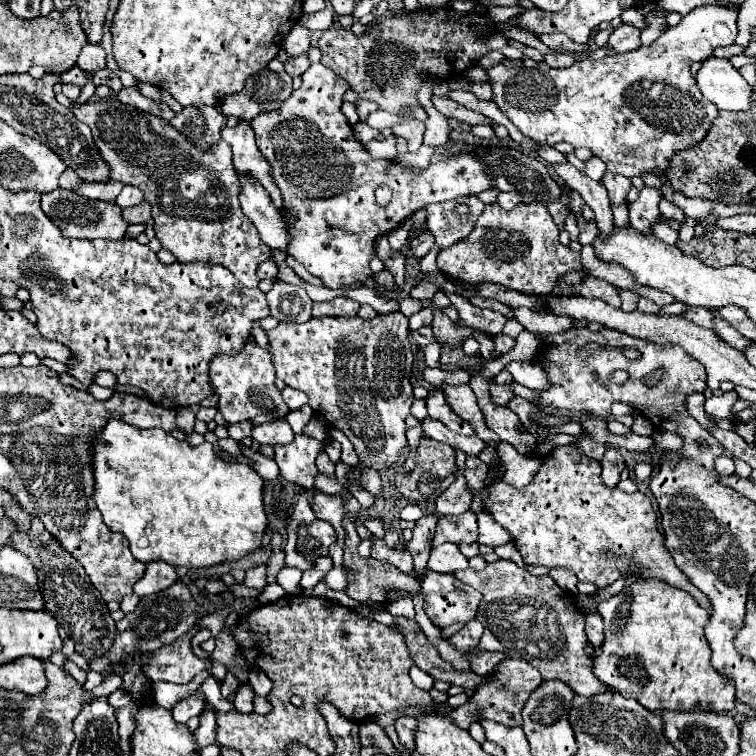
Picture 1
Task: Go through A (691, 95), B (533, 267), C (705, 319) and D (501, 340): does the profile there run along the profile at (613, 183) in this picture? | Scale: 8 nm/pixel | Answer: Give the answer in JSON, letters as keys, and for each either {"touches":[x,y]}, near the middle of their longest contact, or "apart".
{"A":{"touches":[619,173]},"B":"apart","C":"apart","D":"apart"}

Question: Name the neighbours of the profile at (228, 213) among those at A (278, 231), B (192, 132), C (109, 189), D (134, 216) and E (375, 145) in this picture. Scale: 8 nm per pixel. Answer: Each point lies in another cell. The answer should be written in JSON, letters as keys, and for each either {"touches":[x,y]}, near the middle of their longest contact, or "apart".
{"A":{"touches":[247,216]},"B":{"touches":[190,139]},"C":{"touches":[117,180]},"D":{"touches":[151,206]},"E":"apart"}

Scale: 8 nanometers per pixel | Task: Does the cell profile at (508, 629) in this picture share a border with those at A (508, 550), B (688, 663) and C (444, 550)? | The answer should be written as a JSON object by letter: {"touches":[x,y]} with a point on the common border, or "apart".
{"A":{"touches":[513,561]},"B":{"touches":[595,676]},"C":{"touches":[461,569]}}

